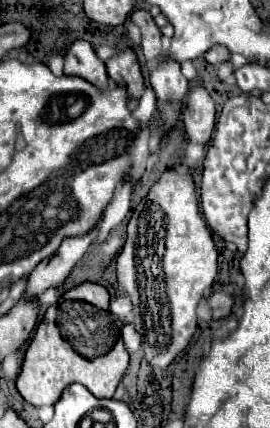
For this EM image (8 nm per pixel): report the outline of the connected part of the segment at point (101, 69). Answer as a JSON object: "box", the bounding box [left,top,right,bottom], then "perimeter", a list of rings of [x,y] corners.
{"box":[65,41,109,91],"perimeter":[[[75,41],[69,47],[65,55],[65,73],[89,81],[99,91],[105,91],[109,87],[105,63],[95,55],[93,47],[87,41]]]}

